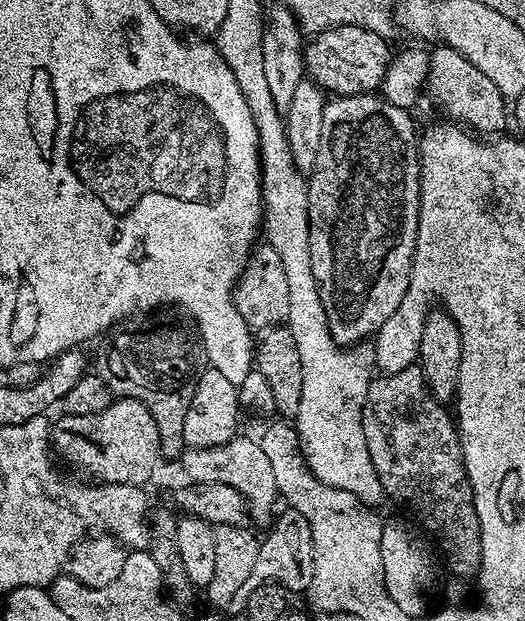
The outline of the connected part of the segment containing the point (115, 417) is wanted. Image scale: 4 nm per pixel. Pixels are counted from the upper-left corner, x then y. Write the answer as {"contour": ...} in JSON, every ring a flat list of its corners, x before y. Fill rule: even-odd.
{"contour":[[121,397,112,400,111,406,97,415,63,415,53,425,53,449,59,453,75,469,84,469,88,478,105,485,138,485,146,486,147,480,155,473,159,461,163,457,161,451,161,435,157,435,157,423,153,415,149,415,149,407,136,397]]}

